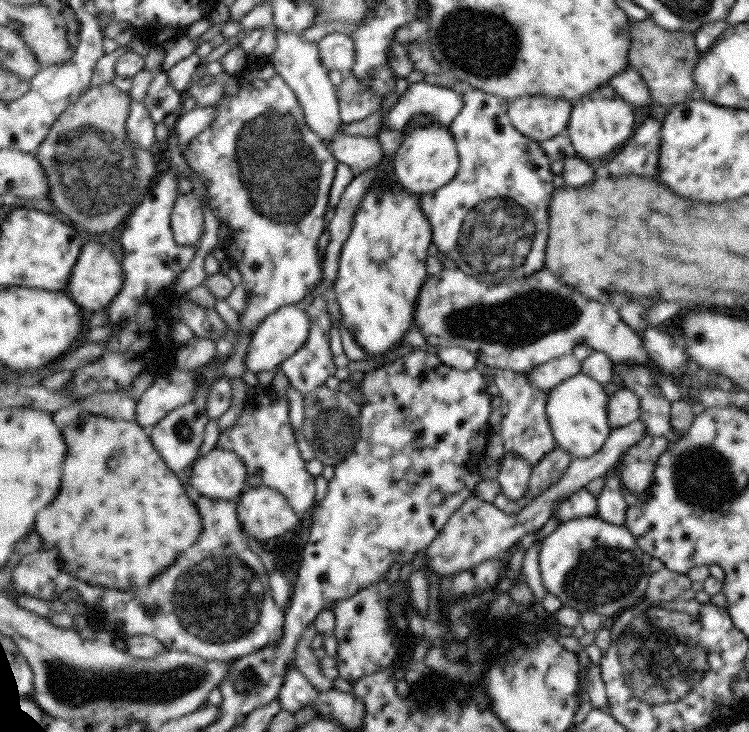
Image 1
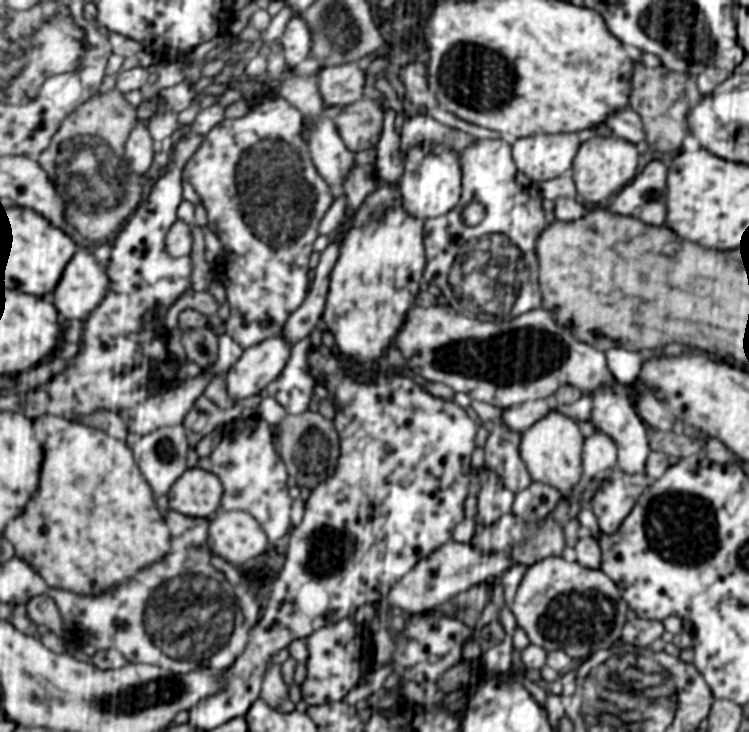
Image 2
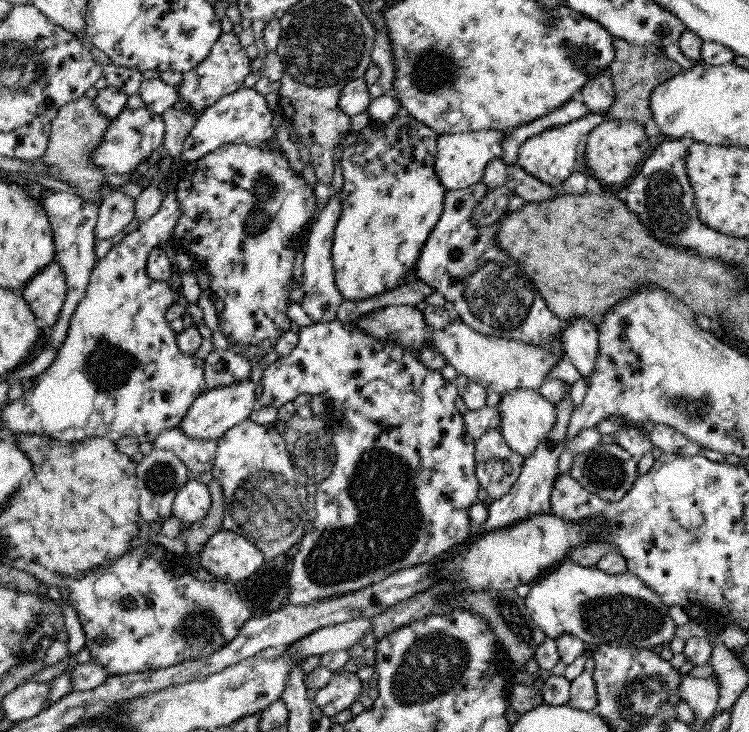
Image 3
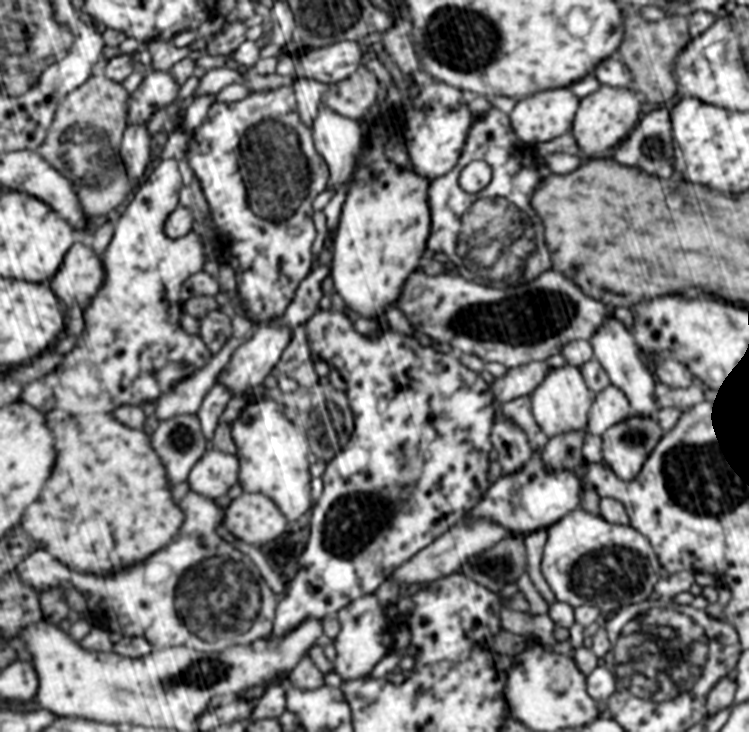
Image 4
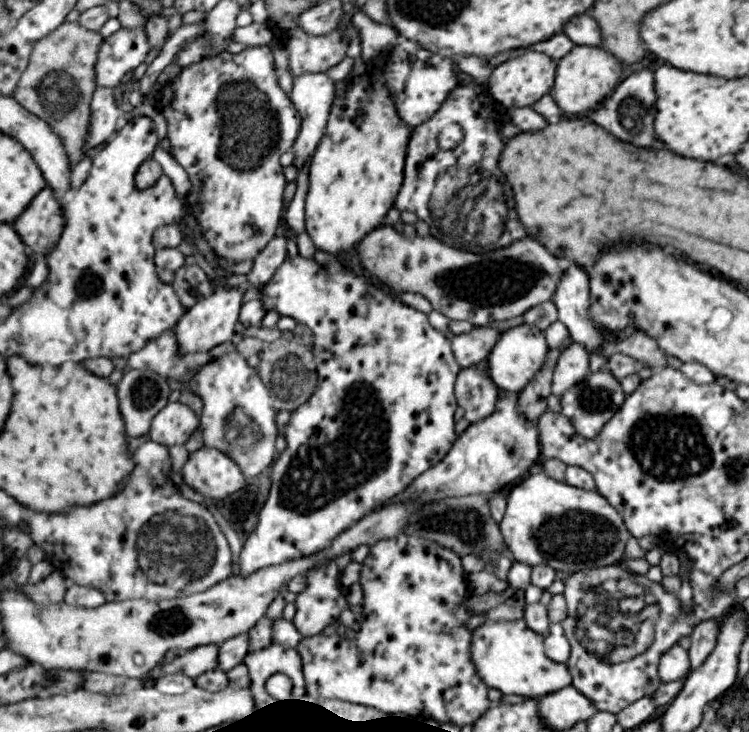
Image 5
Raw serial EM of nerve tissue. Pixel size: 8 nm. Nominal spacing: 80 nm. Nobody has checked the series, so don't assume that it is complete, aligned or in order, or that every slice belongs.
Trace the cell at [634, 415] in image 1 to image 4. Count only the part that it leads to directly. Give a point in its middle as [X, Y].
[613, 406]

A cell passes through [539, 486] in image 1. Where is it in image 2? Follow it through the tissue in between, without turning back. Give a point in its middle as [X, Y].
[536, 502]

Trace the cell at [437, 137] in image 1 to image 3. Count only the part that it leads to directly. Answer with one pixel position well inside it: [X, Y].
[462, 158]

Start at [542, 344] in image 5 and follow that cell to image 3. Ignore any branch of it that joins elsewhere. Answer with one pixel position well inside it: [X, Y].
[528, 417]

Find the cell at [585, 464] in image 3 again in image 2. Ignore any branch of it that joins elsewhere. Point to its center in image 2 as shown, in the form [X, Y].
[620, 494]

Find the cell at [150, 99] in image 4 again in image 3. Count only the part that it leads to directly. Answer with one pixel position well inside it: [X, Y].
[132, 138]

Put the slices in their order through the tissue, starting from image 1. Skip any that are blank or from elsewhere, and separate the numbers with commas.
1, 2, 4, 5, 3

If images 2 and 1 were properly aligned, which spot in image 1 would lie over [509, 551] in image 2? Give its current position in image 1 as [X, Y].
[533, 512]

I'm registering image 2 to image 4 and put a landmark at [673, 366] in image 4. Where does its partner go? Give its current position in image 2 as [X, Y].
[658, 414]

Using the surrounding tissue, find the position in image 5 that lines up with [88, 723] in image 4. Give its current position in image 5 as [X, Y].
[44, 669]

